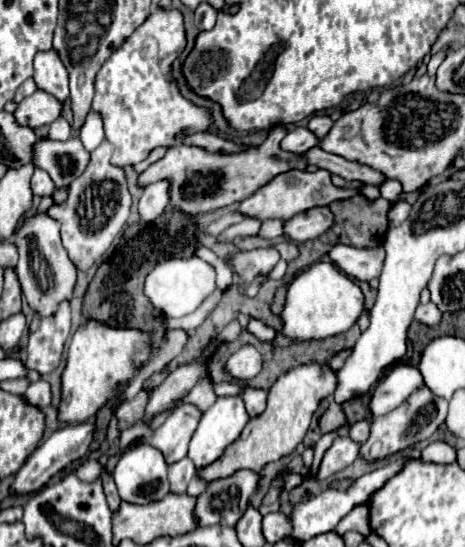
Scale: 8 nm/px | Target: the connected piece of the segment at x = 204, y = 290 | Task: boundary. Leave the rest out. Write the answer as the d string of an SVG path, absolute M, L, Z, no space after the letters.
M171 258L163 260L163 264L157 264L147 276L145 276L145 296L149 302L165 312L169 318L181 318L199 308L199 304L215 290L215 268L207 264L201 258Z

